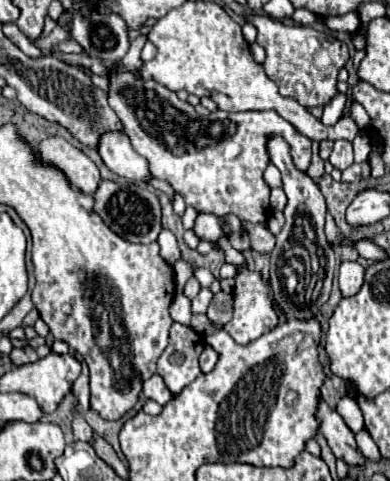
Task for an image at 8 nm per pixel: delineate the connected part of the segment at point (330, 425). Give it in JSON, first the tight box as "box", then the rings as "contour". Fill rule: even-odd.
{"box":[317,397,363,465],"contour":[[[321,397],[317,403],[317,419],[319,419],[319,433],[327,439],[335,457],[345,459],[349,465],[361,465],[363,455],[355,445],[353,431],[345,425],[341,415],[333,411]]]}

